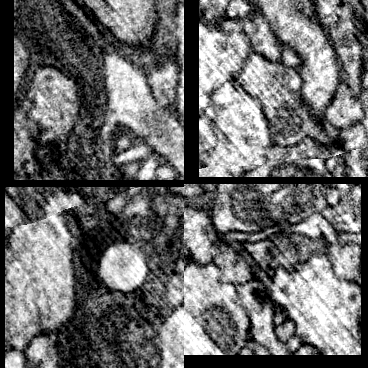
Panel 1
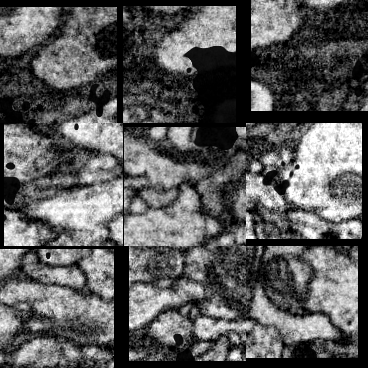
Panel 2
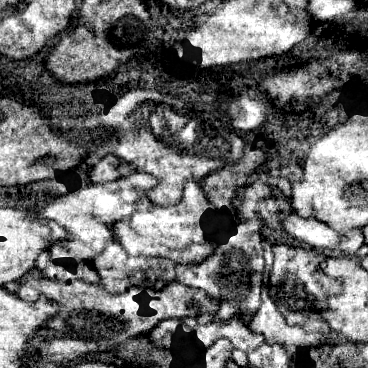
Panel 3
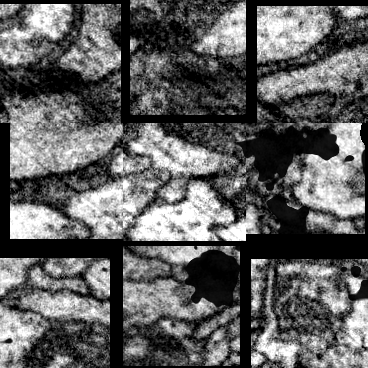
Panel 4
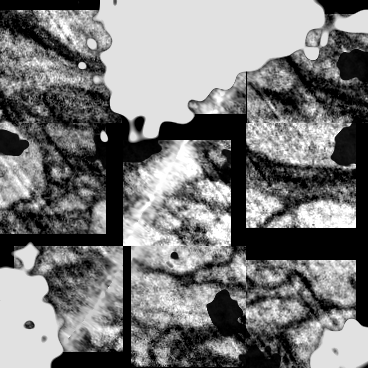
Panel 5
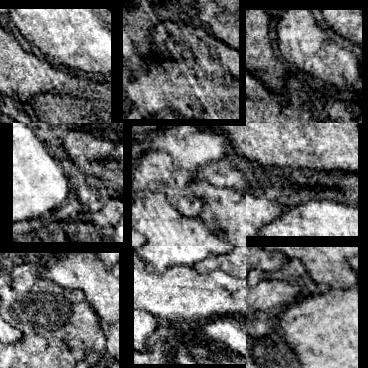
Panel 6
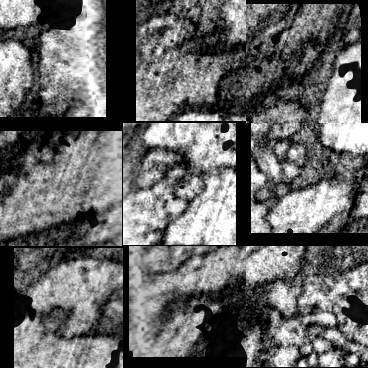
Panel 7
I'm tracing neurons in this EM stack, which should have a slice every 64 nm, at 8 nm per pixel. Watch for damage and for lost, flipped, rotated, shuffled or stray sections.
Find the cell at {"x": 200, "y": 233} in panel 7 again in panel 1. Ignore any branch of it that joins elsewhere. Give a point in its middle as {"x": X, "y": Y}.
{"x": 242, "y": 134}

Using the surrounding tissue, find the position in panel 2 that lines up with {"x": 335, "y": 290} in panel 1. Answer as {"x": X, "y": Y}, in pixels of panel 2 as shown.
{"x": 333, "y": 306}

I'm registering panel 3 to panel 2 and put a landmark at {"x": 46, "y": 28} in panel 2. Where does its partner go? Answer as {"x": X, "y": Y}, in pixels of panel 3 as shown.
{"x": 52, "y": 22}

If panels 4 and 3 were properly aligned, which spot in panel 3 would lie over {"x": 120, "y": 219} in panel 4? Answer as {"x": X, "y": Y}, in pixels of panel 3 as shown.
{"x": 111, "y": 225}

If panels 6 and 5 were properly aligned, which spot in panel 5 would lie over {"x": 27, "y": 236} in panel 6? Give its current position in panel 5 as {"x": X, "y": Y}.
{"x": 1, "y": 222}

